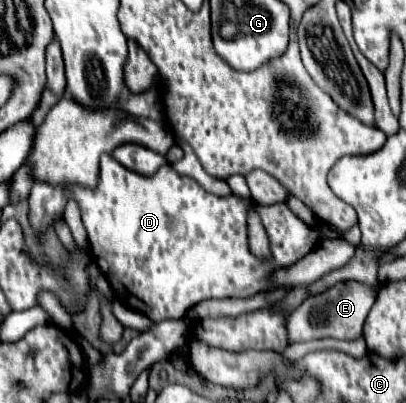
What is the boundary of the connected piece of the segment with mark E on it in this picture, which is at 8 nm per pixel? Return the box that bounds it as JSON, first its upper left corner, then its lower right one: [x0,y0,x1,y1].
[288,281,376,343]

